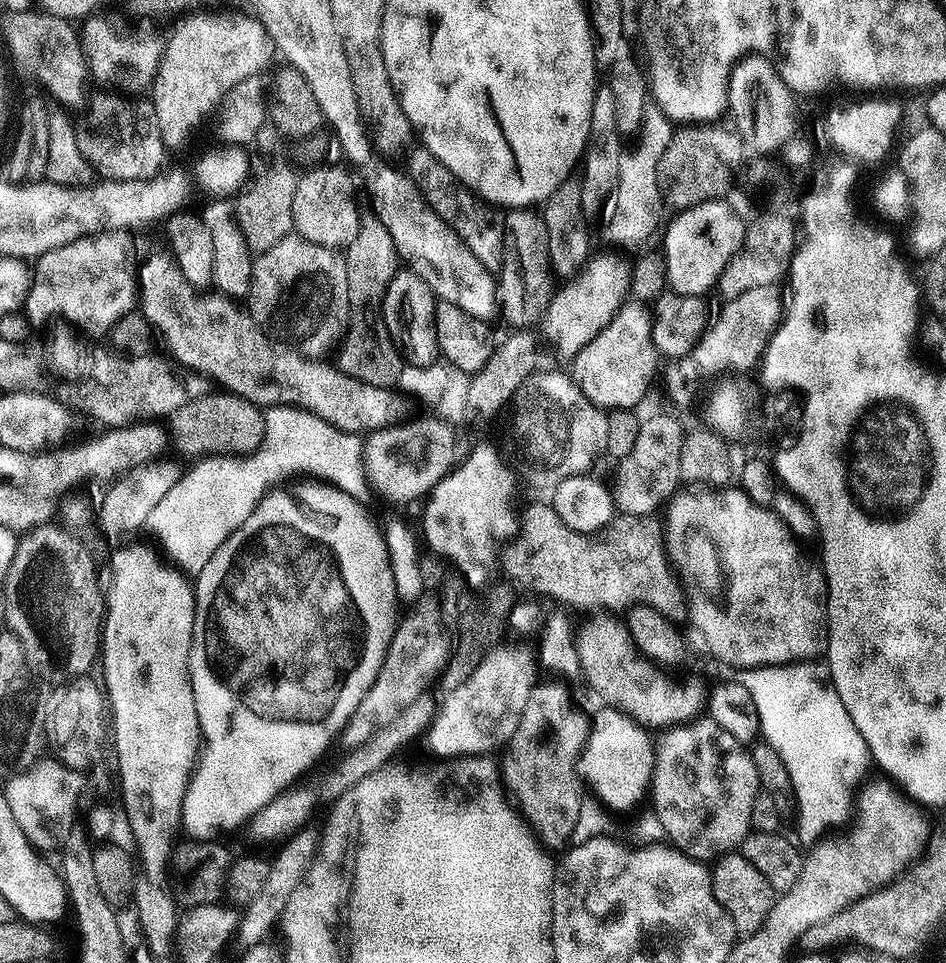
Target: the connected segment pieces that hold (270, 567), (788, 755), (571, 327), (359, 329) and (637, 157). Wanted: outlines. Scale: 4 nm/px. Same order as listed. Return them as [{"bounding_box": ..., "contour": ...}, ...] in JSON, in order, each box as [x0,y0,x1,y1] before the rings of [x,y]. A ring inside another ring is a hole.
[{"bounding_box":[180,482,398,842],"contour":[[[327,482],[310,483],[314,484],[300,484],[296,488],[297,494],[300,495],[300,504],[288,492],[265,492],[250,518],[246,518],[246,522],[242,522],[242,526],[238,526],[238,530],[234,530],[234,534],[230,534],[230,538],[226,538],[226,542],[222,542],[218,550],[214,550],[210,562],[202,566],[194,580],[196,613],[188,651],[188,677],[192,679],[194,706],[198,710],[202,751],[199,753],[192,778],[188,781],[180,824],[183,831],[185,828],[192,835],[189,837],[196,842],[212,842],[215,841],[215,836],[220,836],[223,832],[232,832],[243,824],[245,827],[274,797],[293,787],[299,781],[296,779],[335,740],[337,743],[338,737],[350,722],[350,714],[358,710],[358,702],[362,702],[366,690],[370,690],[386,658],[392,635],[396,633],[398,597],[388,557],[388,543],[384,540],[381,525],[376,525],[368,517],[365,505],[355,500],[348,492],[343,492]]]},{"bounding_box":[734,662,870,846],"contour":[[[820,662],[765,664],[762,668],[741,668],[734,676],[735,683],[746,686],[746,690],[750,690],[750,694],[754,698],[754,706],[760,715],[760,736],[762,737],[763,743],[769,744],[774,750],[778,750],[778,758],[782,758],[782,762],[786,765],[786,770],[790,774],[790,782],[792,783],[791,795],[793,797],[796,796],[796,832],[800,835],[801,841],[799,840],[799,843],[801,845],[808,844],[807,846],[815,845],[825,833],[835,829],[832,828],[835,824],[842,823],[841,825],[843,825],[845,823],[845,820],[849,817],[850,811],[854,806],[854,793],[865,779],[864,771],[870,768],[870,757],[868,755],[866,742],[862,738],[862,734],[858,734],[858,726],[854,726],[850,714],[846,714],[846,706],[842,706],[842,698],[838,698],[838,694],[832,689],[832,685],[829,683],[828,679],[828,669]]]},{"bounding_box":[543,252,632,361],"contour":[[[612,252],[593,255],[575,276],[553,291],[552,300],[543,309],[544,336],[549,344],[547,347],[561,361],[574,361],[576,355],[610,323],[629,299],[631,277],[632,264],[629,261],[624,261]]]},{"bounding_box":[338,214,406,388],"contour":[[[375,214],[361,215],[358,238],[354,238],[354,242],[348,244],[346,259],[350,286],[350,327],[339,349],[341,352],[338,367],[340,371],[370,386],[390,388],[399,385],[400,372],[406,364],[393,333],[391,336],[387,326],[380,324],[382,301],[388,293],[392,280],[396,277],[398,257],[394,238],[390,238],[390,230]]]},{"bounding_box":[608,103,674,242],"contour":[[[653,103],[645,106],[643,116],[634,144],[625,149],[619,163],[619,186],[612,204],[616,210],[610,218],[608,230],[620,242],[640,242],[650,237],[666,210],[657,184],[657,164],[669,145],[674,128],[665,113]]]}]

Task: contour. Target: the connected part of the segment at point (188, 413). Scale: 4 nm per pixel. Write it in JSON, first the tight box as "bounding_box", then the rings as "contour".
{"bounding_box":[167,390,264,456],"contour":[[[225,390],[216,391],[193,396],[186,402],[186,406],[178,406],[178,410],[167,417],[172,444],[188,456],[246,456],[260,447],[264,437],[264,412],[246,398],[233,396]]]}

